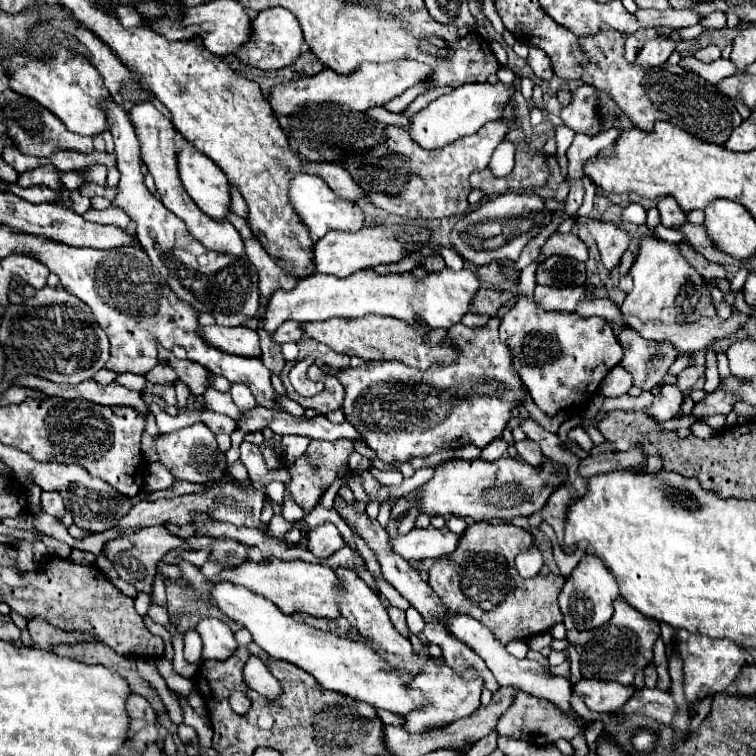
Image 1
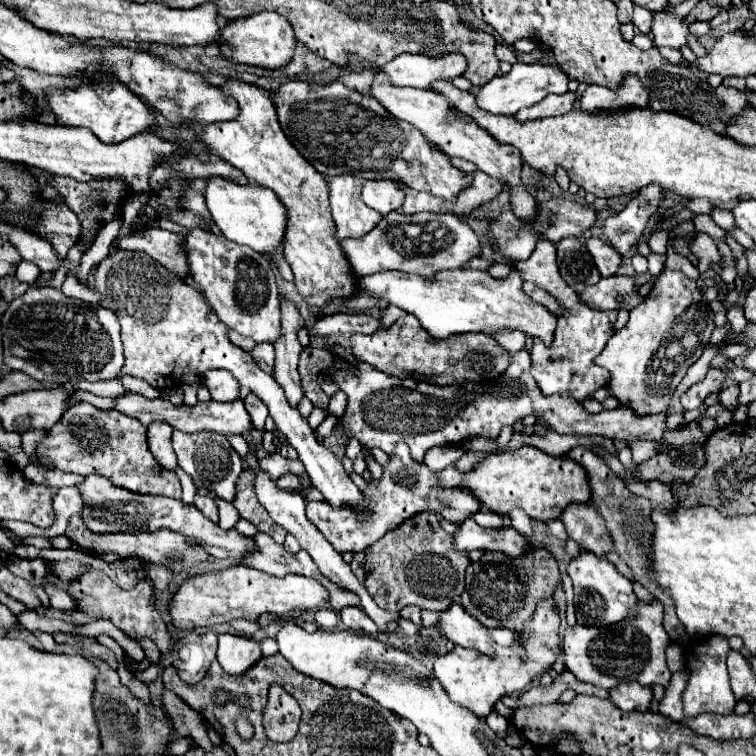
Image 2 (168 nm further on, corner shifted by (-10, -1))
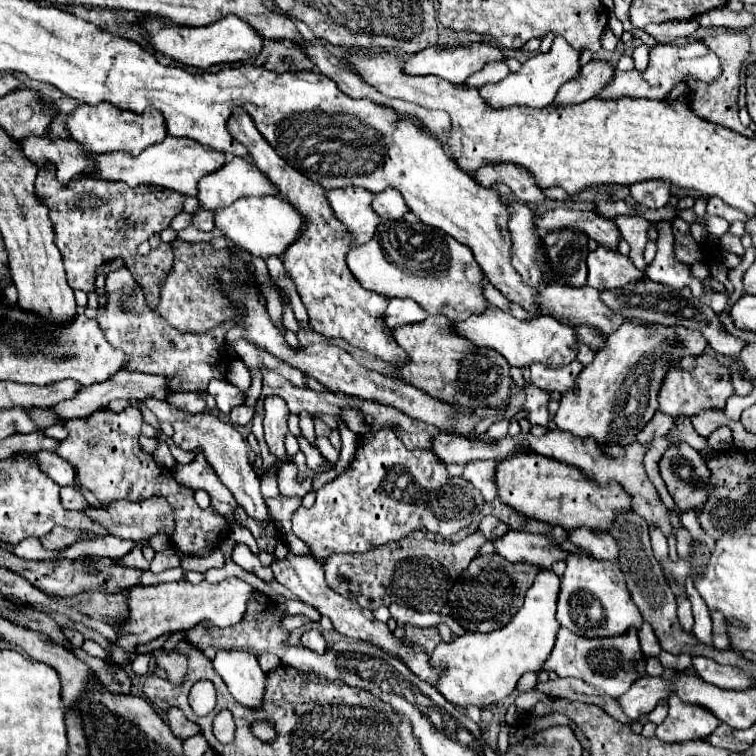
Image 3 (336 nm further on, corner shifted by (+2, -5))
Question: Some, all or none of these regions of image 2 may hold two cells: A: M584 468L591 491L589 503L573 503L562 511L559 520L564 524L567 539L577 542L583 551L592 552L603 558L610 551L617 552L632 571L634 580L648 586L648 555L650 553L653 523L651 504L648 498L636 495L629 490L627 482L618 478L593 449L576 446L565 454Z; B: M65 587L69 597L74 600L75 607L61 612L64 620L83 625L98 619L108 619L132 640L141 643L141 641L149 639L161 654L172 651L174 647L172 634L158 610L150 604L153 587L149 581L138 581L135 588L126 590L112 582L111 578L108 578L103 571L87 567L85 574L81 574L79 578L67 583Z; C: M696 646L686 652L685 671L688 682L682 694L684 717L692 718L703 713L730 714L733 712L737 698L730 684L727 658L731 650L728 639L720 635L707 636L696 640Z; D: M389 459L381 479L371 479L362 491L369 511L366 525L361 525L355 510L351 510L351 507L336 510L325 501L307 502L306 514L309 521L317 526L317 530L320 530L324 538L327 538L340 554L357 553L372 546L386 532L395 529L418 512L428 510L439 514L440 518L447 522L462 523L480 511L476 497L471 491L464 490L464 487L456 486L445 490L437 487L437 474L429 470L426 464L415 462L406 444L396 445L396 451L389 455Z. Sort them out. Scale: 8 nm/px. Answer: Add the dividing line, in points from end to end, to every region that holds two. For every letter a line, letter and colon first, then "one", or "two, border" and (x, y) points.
A: two, border (589, 502), (603, 519), (605, 528), (611, 537), (613, 549)
B: one
C: one
D: one

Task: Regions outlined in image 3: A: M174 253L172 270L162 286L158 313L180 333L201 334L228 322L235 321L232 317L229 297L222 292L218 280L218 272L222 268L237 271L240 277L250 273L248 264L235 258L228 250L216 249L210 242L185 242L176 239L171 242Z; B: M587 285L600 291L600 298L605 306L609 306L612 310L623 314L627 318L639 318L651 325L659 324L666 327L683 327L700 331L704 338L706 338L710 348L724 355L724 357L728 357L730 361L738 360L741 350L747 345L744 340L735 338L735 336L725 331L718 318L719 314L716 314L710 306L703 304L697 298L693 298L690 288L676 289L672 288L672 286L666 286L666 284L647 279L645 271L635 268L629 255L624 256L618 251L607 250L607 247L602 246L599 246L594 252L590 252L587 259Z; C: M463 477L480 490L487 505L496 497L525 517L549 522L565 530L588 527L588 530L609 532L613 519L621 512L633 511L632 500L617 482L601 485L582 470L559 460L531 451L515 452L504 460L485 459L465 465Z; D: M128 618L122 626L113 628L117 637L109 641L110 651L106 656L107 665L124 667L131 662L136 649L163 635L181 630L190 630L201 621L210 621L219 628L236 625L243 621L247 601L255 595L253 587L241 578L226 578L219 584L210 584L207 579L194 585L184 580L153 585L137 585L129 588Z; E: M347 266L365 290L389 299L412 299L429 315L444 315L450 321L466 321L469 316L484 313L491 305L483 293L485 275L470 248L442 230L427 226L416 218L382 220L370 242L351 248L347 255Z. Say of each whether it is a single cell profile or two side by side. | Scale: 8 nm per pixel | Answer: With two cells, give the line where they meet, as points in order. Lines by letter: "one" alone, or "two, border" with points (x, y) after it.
A: one
B: two, border (646, 279), (636, 280), (618, 288), (600, 291)
C: two, border (501, 461), (496, 466), (494, 475), (497, 496)
D: one
E: one

